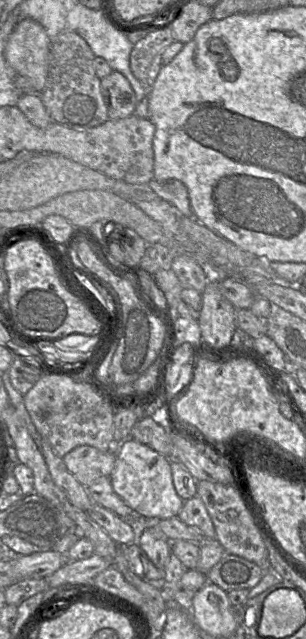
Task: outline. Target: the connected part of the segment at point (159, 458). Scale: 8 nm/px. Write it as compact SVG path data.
M134 439L123 441L117 451L110 482L115 493L133 510L136 516L168 519L176 517L184 500L173 485L171 462L149 446Z

